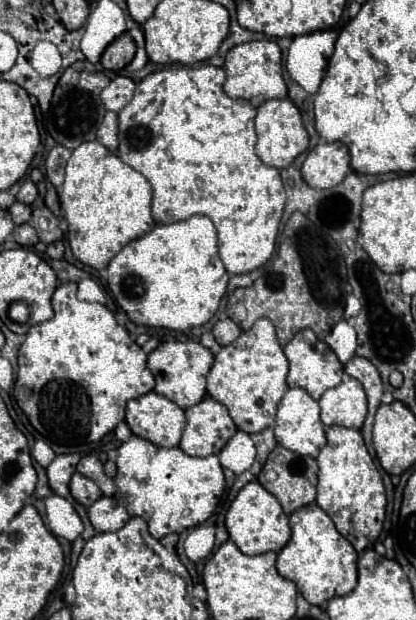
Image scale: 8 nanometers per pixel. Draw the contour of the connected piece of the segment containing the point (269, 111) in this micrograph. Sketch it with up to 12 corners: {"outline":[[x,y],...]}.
{"outline":[[288,99],[258,107],[256,153],[288,167],[308,147],[298,107]]}

